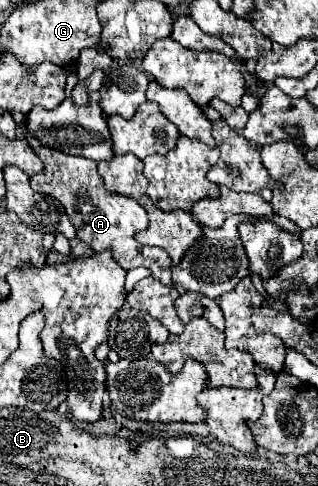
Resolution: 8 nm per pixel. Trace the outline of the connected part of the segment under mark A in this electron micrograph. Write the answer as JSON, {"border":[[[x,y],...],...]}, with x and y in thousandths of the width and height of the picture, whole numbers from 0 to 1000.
{"border":[[[72,239],[66,263],[79,272],[79,284],[104,300],[110,317],[142,337],[129,358],[97,362],[97,387],[110,395],[135,395],[135,399],[154,399],[154,403],[179,407],[204,424],[204,436],[223,449],[223,461],[242,469],[242,486],[267,502],[280,502],[299,519],[343,510],[343,514],[355,514],[355,531],[393,556],[456,547],[513,584],[544,584],[538,580],[538,531],[519,523],[519,514],[437,506],[437,498],[425,498],[425,490],[418,490],[425,477],[462,469],[462,457],[469,457],[462,436],[418,407],[374,403],[362,395],[336,395],[330,379],[324,379],[324,366],[305,358],[305,337],[292,329],[274,329],[274,325],[255,325],[255,321],[217,321],[217,317],[198,317],[186,309],[148,305],[129,292],[116,292],[85,272],[79,247],[85,243]]]}

